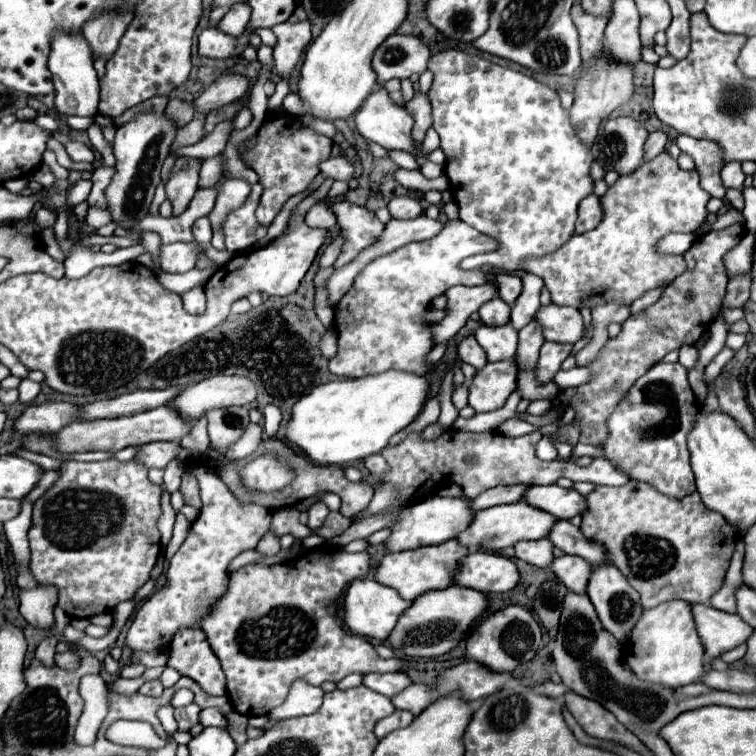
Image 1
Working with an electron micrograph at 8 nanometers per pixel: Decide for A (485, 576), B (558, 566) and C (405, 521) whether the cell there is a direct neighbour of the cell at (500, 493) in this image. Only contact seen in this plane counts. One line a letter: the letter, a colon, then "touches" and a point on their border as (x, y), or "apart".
A: apart
B: apart
C: touches (472, 506)

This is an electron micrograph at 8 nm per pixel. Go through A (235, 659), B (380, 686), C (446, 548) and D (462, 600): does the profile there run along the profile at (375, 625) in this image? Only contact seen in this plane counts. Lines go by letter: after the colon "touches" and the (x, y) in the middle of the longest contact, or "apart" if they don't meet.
A: touches (353, 631)
B: apart
C: touches (393, 588)
D: touches (397, 621)

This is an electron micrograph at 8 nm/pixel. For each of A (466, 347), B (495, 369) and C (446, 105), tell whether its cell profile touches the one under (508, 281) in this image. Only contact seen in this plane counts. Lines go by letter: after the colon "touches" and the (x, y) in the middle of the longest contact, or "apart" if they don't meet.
A: apart
B: apart
C: touches (510, 272)

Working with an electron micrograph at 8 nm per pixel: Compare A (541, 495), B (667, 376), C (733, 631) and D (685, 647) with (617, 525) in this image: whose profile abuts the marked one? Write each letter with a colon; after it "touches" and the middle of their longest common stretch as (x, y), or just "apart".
A: touches (586, 503)
B: touches (659, 491)
C: touches (700, 603)
D: touches (669, 600)

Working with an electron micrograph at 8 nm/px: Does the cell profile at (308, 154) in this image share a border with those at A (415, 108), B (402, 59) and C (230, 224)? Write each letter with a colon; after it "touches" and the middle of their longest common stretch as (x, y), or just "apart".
A: apart
B: apart
C: touches (258, 206)

